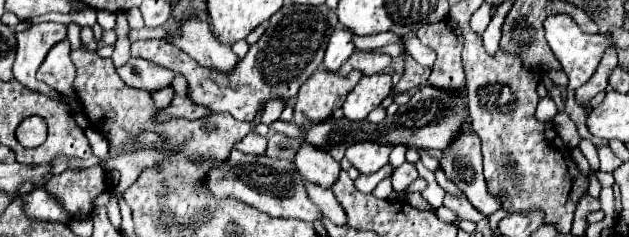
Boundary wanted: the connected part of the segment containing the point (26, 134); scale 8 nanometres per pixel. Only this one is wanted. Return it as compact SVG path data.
M28 117L24 119L18 129L16 129L16 137L24 147L38 147L44 143L46 137L46 121L40 117Z

